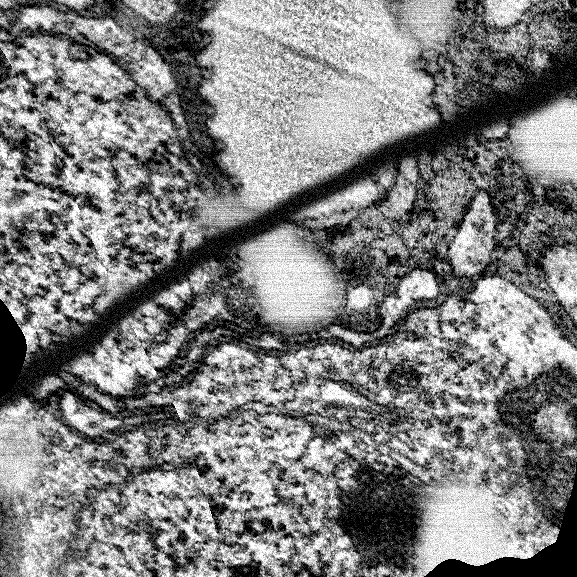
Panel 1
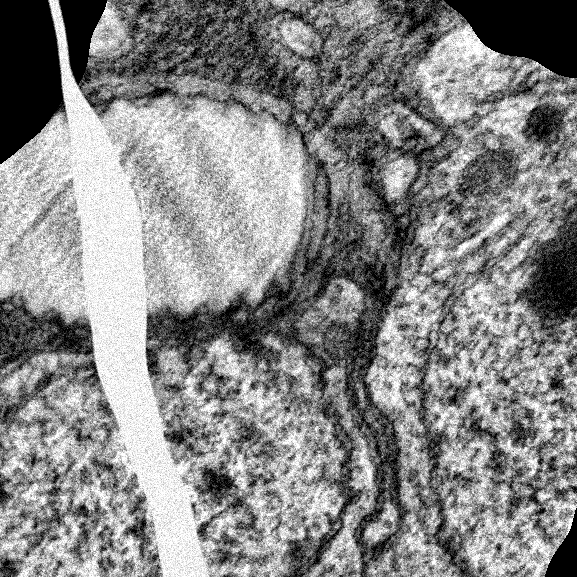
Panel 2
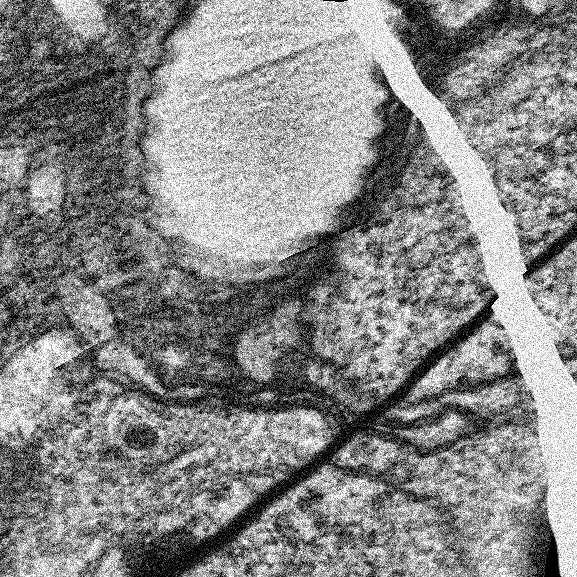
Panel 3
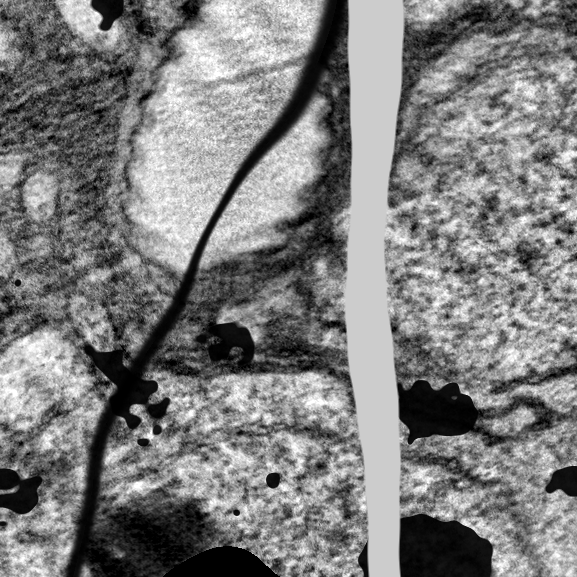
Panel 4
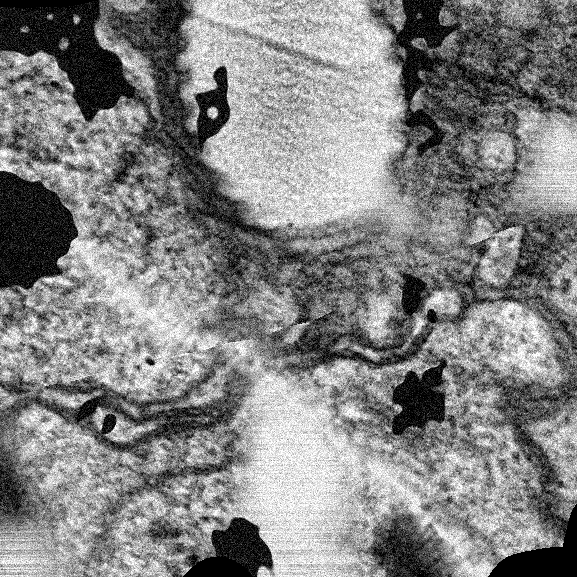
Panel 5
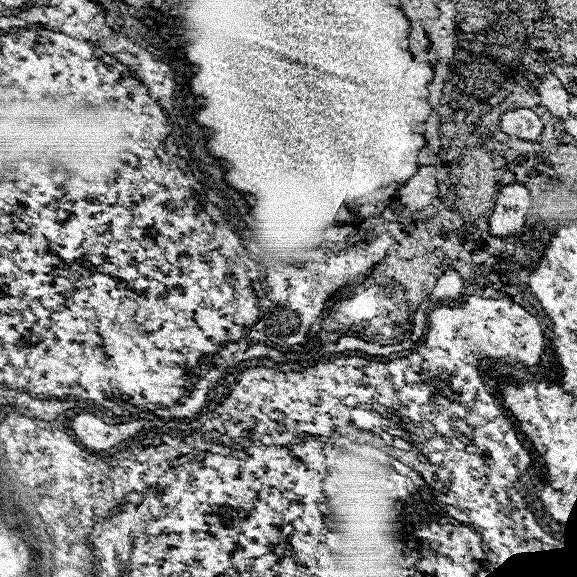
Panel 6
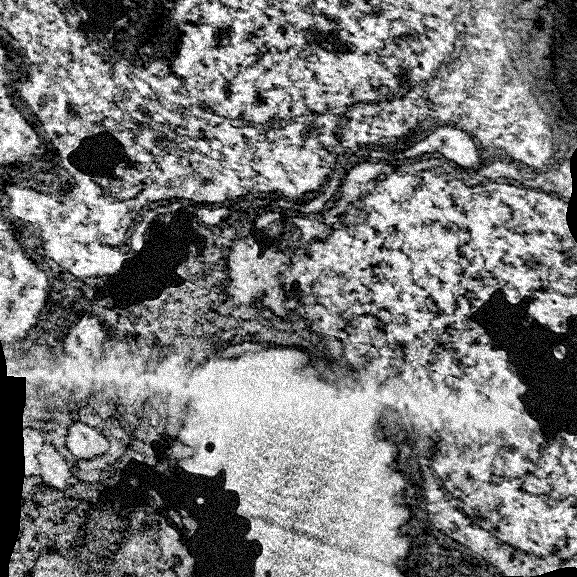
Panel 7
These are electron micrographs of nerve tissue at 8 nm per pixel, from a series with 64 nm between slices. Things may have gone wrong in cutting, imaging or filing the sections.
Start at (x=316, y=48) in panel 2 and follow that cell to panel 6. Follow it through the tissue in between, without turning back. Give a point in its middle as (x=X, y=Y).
(x=525, y=124)

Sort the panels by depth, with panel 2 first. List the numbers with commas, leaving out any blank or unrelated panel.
2, 4, 3, 1, 5, 7, 6

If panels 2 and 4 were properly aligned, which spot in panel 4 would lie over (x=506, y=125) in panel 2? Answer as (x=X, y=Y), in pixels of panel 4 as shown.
(x=73, y=432)

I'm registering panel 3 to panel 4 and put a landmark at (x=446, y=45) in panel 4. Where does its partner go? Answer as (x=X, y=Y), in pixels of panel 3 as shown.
(x=475, y=52)

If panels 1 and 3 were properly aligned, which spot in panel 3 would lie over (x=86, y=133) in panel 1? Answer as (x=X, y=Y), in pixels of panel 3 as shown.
(x=535, y=133)

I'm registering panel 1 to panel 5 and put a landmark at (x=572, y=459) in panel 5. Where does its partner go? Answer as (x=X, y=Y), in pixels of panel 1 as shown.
(x=553, y=442)

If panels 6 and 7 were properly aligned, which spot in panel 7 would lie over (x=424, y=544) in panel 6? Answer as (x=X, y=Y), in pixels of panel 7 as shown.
(x=131, y=17)

